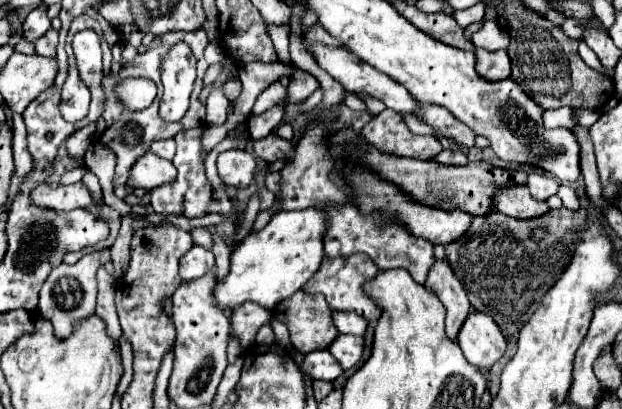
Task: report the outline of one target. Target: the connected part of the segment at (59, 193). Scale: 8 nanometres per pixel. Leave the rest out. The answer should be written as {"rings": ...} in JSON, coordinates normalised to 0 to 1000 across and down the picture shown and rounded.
{"rings":[[[125,445],[116,455],[96,455],[96,450],[64,450],[48,474],[51,499],[64,509],[84,509],[84,513],[119,513],[119,509],[138,509],[145,518],[156,518],[154,494],[145,474],[145,465]]]}

